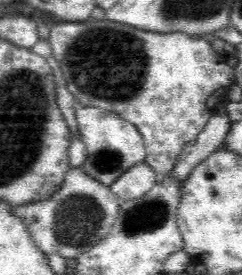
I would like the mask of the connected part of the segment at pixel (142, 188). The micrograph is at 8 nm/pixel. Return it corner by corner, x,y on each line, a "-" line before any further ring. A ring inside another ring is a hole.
140,161
135,166
129,167
125,174
121,174
110,189
117,195
122,202
129,202
133,198
145,196
153,186
159,181
160,177
156,170
153,170
144,161

